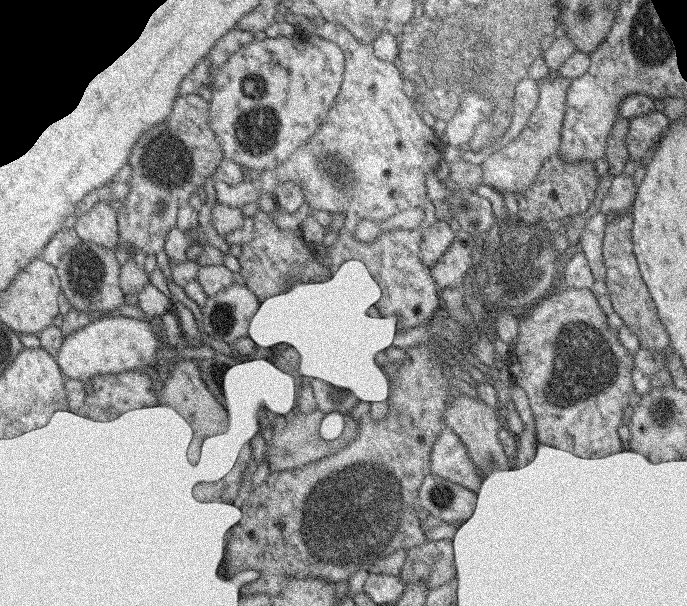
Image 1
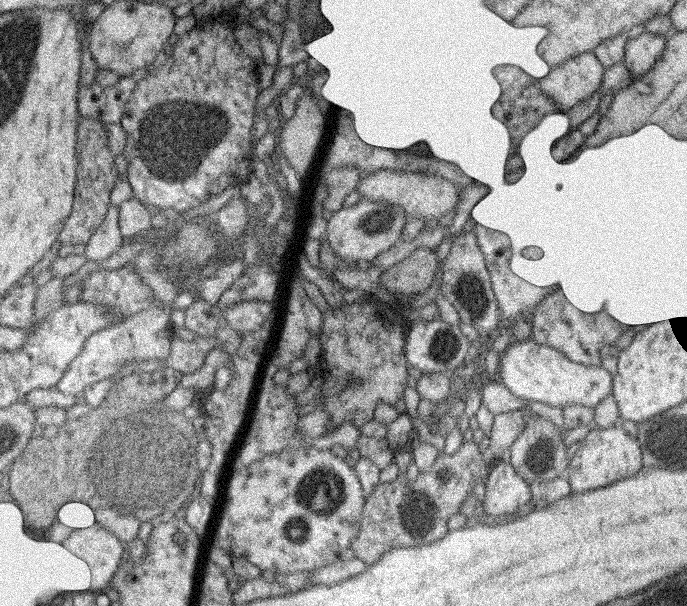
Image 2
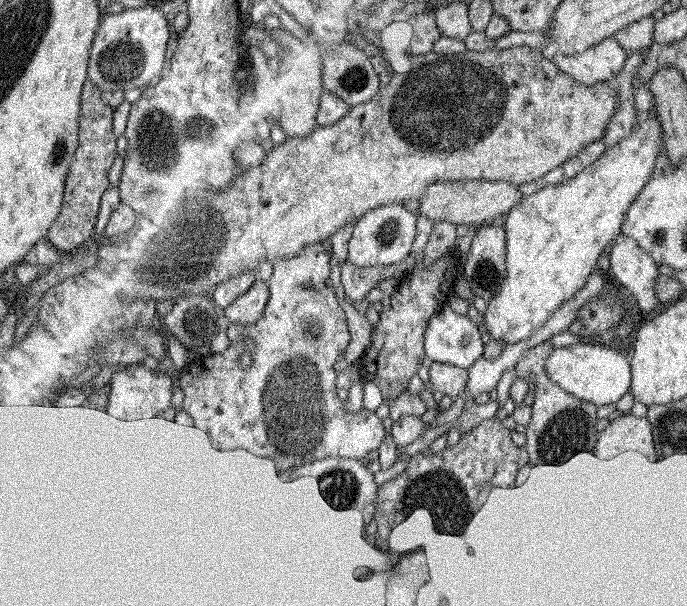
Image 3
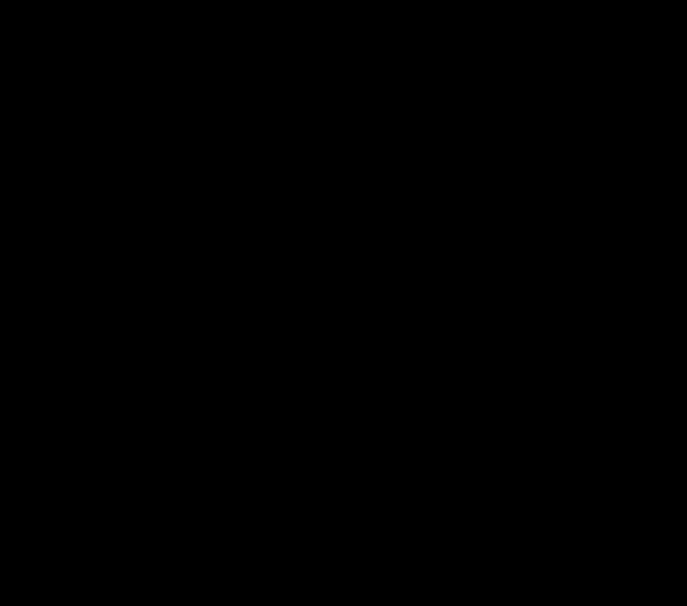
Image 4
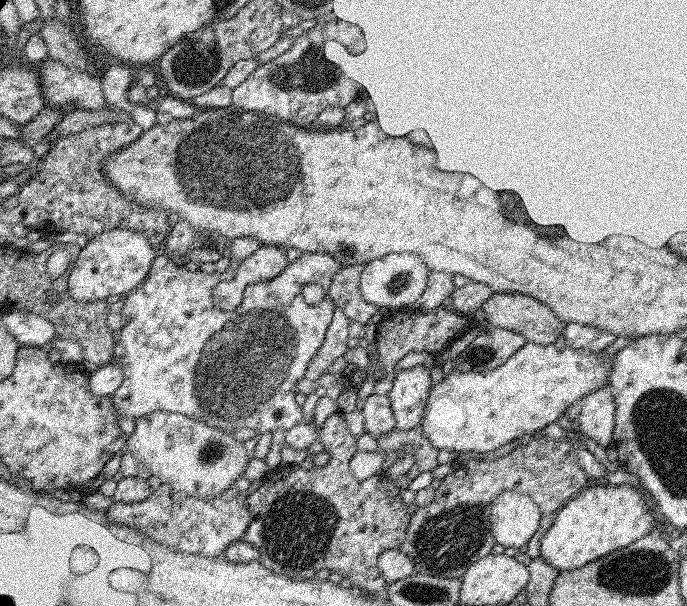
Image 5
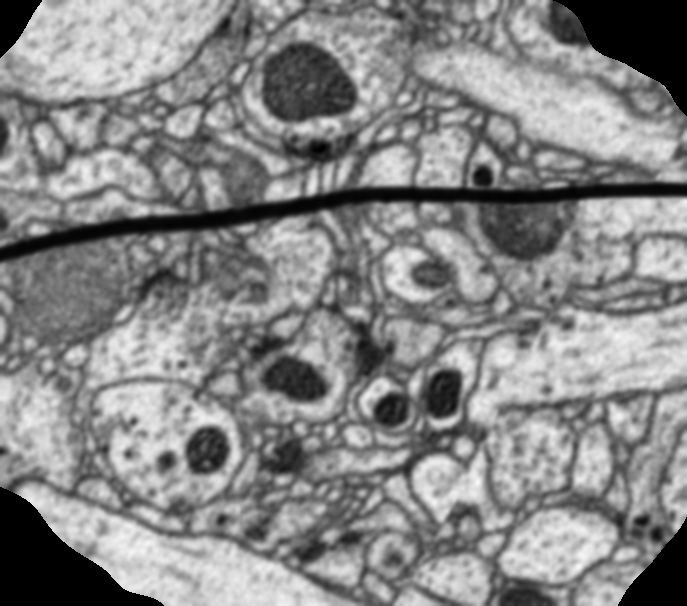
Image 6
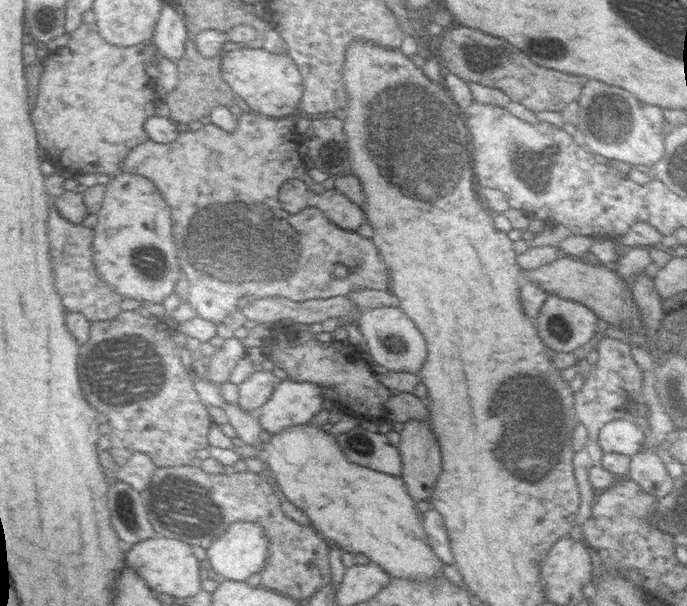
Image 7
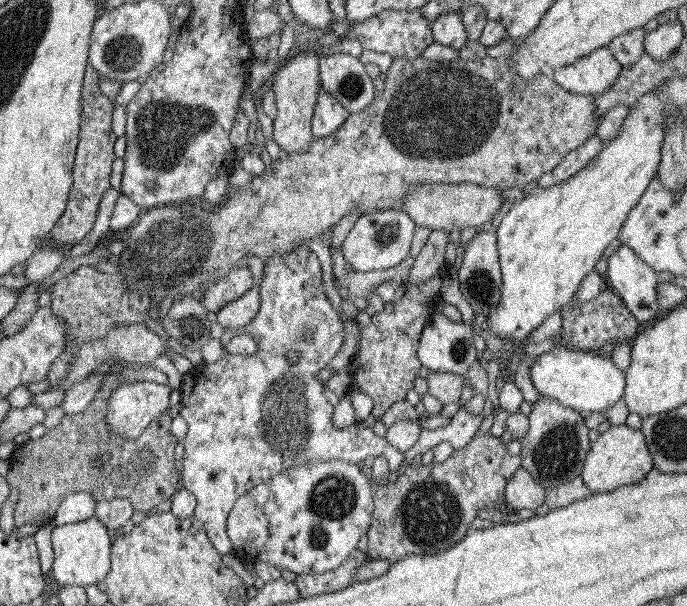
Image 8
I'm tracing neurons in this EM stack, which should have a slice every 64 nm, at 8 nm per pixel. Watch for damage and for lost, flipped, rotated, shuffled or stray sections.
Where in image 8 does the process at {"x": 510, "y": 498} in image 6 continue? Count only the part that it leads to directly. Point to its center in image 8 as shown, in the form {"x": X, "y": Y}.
{"x": 586, "y": 327}

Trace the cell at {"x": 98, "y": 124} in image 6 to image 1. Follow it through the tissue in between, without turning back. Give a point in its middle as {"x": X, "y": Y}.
{"x": 643, "y": 131}

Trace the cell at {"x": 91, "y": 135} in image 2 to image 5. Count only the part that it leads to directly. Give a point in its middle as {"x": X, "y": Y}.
{"x": 199, "y": 63}

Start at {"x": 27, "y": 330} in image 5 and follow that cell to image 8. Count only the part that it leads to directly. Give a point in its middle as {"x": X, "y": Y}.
{"x": 79, "y": 507}

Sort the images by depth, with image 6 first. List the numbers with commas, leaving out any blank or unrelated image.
6, 2, 1, 8, 3, 7, 5

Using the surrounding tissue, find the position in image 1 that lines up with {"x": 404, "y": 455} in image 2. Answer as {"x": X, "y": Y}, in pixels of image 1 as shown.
{"x": 207, "y": 203}

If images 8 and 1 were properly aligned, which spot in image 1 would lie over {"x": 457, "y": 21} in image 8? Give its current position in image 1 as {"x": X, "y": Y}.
{"x": 383, "y": 604}

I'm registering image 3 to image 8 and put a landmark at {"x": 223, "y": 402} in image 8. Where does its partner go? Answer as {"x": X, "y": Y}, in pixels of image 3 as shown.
{"x": 228, "y": 395}

